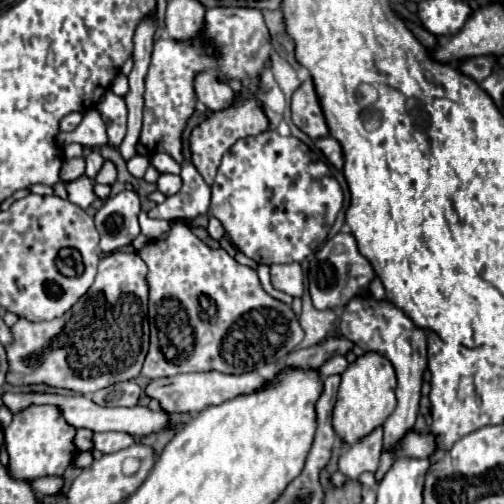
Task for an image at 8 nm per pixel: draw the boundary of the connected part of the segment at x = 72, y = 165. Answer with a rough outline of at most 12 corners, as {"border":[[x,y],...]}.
{"border":[[84,160],[64,162],[60,178],[72,182],[84,174]]}

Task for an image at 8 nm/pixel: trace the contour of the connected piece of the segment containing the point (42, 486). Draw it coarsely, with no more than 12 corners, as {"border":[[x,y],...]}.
{"border":[[44,478],[32,488],[40,494],[62,490],[62,478]]}

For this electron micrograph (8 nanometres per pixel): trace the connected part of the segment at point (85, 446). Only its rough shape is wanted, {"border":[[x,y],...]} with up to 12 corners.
{"border":[[82,428],[74,436],[78,450],[92,448],[92,432]]}

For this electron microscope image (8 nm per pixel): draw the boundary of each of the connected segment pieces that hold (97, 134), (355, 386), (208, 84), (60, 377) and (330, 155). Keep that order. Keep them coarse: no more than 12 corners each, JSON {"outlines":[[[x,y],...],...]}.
{"outlines":[[[96,108],[84,112],[74,132],[58,134],[58,144],[104,146],[106,124]],[[368,352],[342,374],[332,418],[350,446],[396,408],[396,374]],[[212,72],[196,76],[196,96],[212,112],[236,98]],[[100,258],[60,318],[20,318],[12,386],[94,394],[140,376],[148,268]],[[336,138],[316,140],[326,160],[342,170],[342,146]]]}

